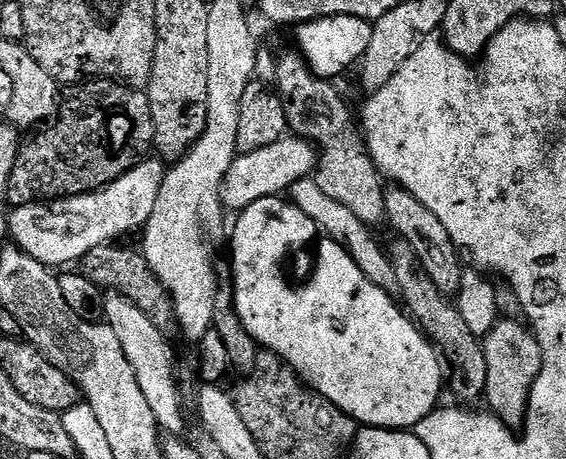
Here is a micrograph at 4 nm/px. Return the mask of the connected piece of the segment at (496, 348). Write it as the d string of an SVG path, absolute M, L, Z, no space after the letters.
M500 318L495 328L482 340L487 362L485 403L491 406L488 407L490 414L497 416L506 427L512 429L524 426L531 390L535 383L540 382L545 371L543 345L536 339L534 330L526 326L523 328L523 325L513 319Z

